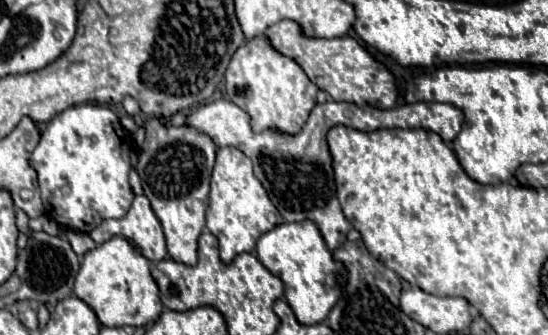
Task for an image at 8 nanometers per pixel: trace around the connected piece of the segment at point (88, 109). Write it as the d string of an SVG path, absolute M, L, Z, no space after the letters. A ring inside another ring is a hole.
M81 104L59 112L41 134L31 154L31 166L39 176L45 214L65 230L89 234L103 220L123 218L135 198L129 186L131 144L117 130L119 118L105 106Z

